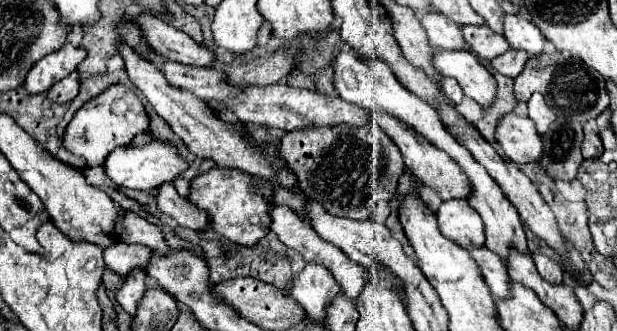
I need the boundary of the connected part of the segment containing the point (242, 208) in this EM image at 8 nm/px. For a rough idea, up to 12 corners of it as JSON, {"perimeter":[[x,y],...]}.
{"perimeter":[[239,170],[191,180],[211,230],[253,248],[269,232],[269,186]]}

